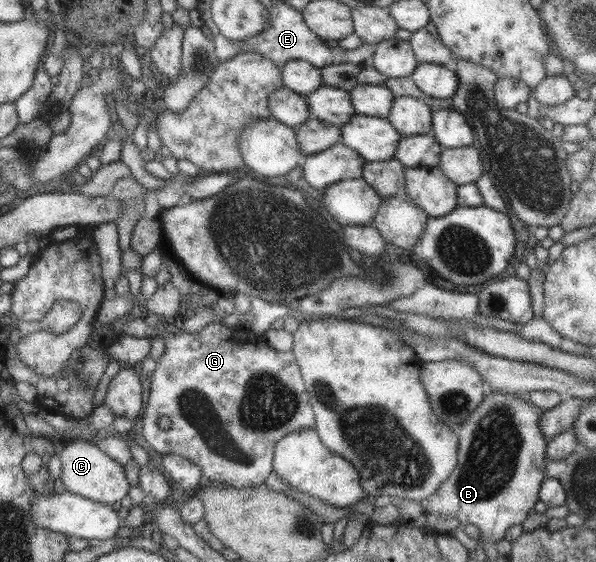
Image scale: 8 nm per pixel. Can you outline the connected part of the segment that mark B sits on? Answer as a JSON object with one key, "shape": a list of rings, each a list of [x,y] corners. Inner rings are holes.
{"shape":[[[491,391],[457,429],[455,468],[431,496],[419,502],[419,506],[426,513],[444,514],[445,517],[455,517],[463,524],[474,524],[480,532],[477,542],[491,540],[497,543],[503,539],[507,528],[523,522],[527,512],[533,510],[534,504],[539,500],[538,490],[541,481],[545,479],[543,471],[547,459],[544,451],[547,441],[537,425],[537,419],[542,412],[525,402],[523,398],[521,400],[520,395]]]}

